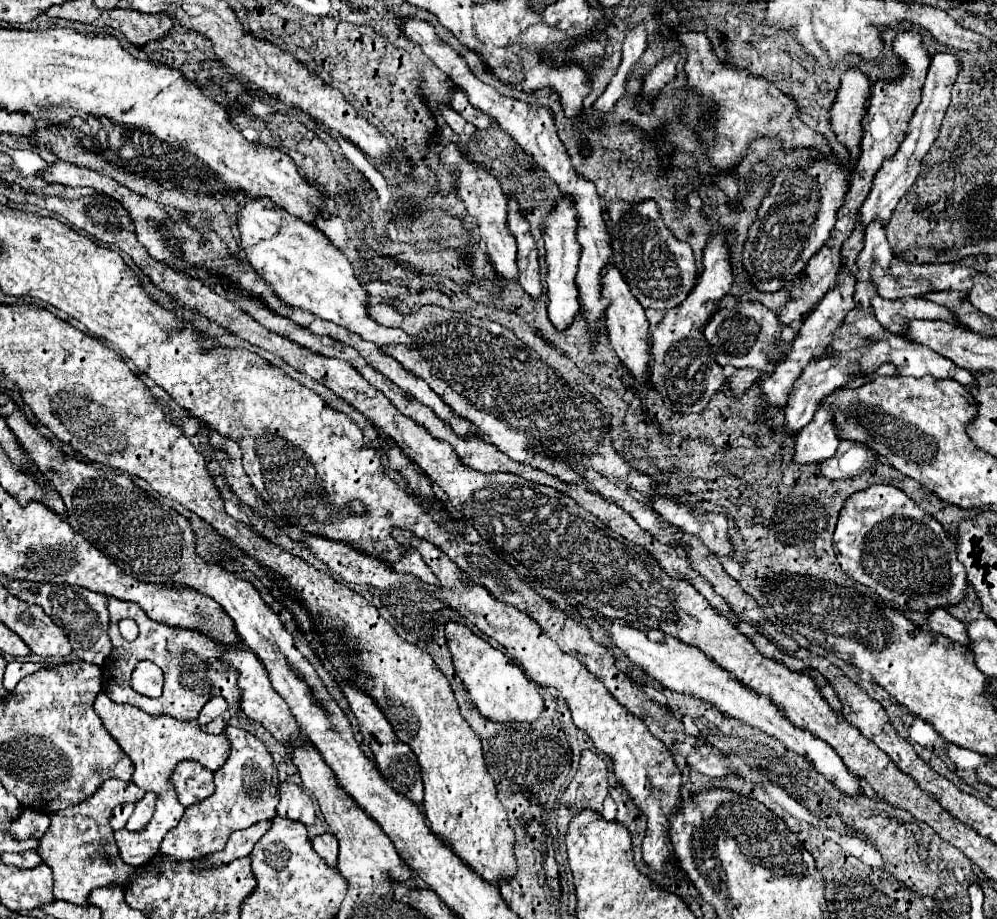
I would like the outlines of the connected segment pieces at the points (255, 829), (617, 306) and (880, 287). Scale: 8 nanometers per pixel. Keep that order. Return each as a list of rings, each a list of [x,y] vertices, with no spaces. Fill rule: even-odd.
[[[261,821],[249,829],[241,829],[241,831],[235,831],[231,833],[225,849],[217,851],[217,853],[211,853],[211,855],[205,855],[205,857],[199,857],[199,859],[193,859],[195,863],[195,869],[201,871],[201,865],[209,867],[209,869],[215,869],[217,865],[221,863],[229,863],[233,859],[241,859],[241,857],[247,857],[253,849],[253,845],[261,839],[261,835],[269,829],[271,821]]]
[[[607,265],[607,269],[601,273],[601,295],[611,301],[611,305],[605,309],[605,329],[609,333],[609,343],[613,351],[619,355],[619,359],[625,363],[625,367],[631,371],[631,375],[637,381],[645,381],[645,375],[649,371],[651,361],[651,339],[649,339],[649,321],[645,317],[643,307],[633,297],[629,285],[623,281],[621,273],[615,269],[615,265]]]
[[[893,259],[893,265],[889,269],[881,269],[879,265],[873,265],[873,283],[877,285],[877,291],[885,299],[905,299],[905,297],[923,297],[933,291],[969,291],[973,287],[971,281],[971,267],[963,267],[961,261],[955,263],[905,263],[899,259]]]

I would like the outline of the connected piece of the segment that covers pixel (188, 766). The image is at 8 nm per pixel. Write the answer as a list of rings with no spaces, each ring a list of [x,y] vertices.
[[[181,761],[173,775],[173,785],[177,791],[177,799],[183,805],[193,805],[203,801],[207,795],[211,795],[215,791],[213,785],[213,773],[201,765],[197,765],[195,761]]]

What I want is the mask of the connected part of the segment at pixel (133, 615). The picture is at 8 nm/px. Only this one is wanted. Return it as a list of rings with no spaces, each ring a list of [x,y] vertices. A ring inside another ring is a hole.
[[[109,599],[109,637],[113,643],[111,655],[103,663],[103,689],[109,693],[109,697],[117,703],[127,703],[143,709],[151,715],[171,715],[175,719],[195,719],[201,711],[201,707],[215,695],[221,695],[227,699],[227,711],[219,715],[219,721],[211,721],[203,725],[201,729],[205,733],[221,735],[229,719],[239,711],[239,689],[237,689],[237,673],[223,665],[219,661],[219,645],[211,641],[209,637],[195,633],[193,629],[183,627],[169,627],[165,623],[155,623],[145,615],[145,611],[139,605],[133,605],[131,601],[117,601]],[[121,619],[133,619],[139,625],[139,637],[135,641],[125,641],[119,633],[119,621]],[[141,661],[153,661],[163,671],[167,671],[167,683],[163,687],[163,695],[159,699],[149,699],[141,693],[137,693],[129,685],[129,677],[135,669],[135,665]]]

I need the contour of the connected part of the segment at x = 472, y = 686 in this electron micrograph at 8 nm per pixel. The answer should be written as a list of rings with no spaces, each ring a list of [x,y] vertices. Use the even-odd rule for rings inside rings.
[[[449,621],[445,625],[445,635],[449,651],[453,655],[455,671],[483,717],[497,723],[533,723],[541,715],[543,697],[537,685],[531,679],[527,679],[525,673],[509,657],[505,657],[499,649],[491,647],[485,639],[477,637],[465,625]]]

